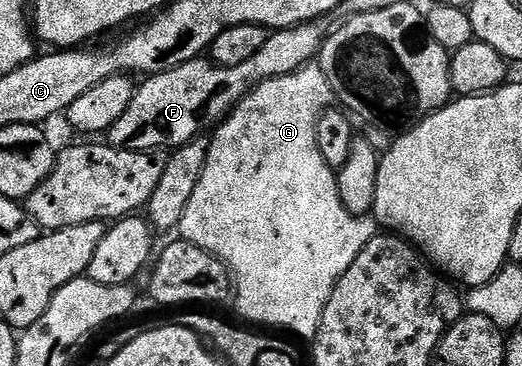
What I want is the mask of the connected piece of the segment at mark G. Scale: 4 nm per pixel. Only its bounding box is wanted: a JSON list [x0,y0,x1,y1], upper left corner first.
[177,63,364,338]

